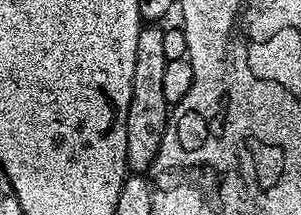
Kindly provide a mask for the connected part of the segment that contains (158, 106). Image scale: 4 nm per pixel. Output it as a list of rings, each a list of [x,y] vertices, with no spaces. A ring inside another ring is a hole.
[[[142,26],[139,49],[135,49],[135,77],[131,77],[131,105],[127,109],[127,167],[133,173],[145,173],[152,168],[169,124],[171,105],[163,97],[163,73],[169,60],[163,49],[163,37],[160,26]]]

